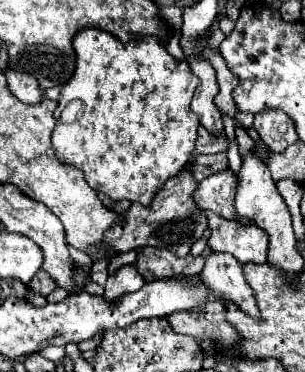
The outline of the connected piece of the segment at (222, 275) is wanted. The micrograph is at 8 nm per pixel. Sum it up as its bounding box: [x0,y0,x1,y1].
[201,254,259,320]

